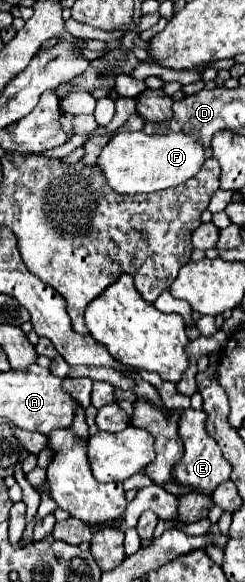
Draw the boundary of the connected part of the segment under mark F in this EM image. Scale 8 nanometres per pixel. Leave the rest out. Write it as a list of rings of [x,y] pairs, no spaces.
[[[129,131],[115,135],[99,155],[99,167],[111,189],[117,193],[153,193],[177,187],[195,177],[205,163],[205,149],[191,133],[171,131],[165,135],[147,135],[145,131]]]

